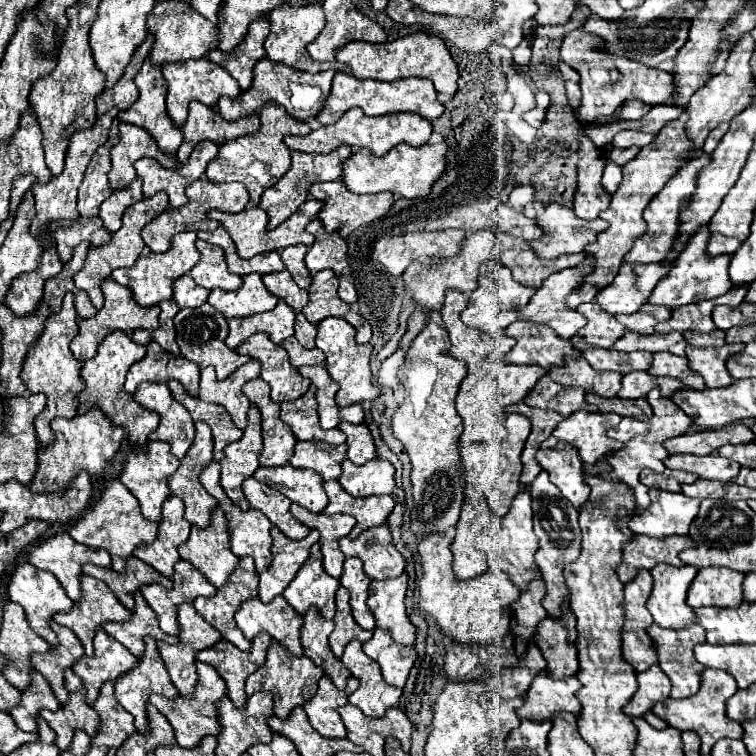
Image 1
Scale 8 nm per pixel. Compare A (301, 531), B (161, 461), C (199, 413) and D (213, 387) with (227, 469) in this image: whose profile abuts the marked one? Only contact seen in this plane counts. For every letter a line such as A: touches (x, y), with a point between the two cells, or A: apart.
A: touches (243, 491)
B: apart
C: touches (230, 444)
D: touches (247, 418)

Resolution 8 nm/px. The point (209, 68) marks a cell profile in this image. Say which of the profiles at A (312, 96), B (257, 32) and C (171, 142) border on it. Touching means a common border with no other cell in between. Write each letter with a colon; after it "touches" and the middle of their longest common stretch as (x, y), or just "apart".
A: touches (226, 96)
B: touches (233, 77)
C: touches (165, 100)

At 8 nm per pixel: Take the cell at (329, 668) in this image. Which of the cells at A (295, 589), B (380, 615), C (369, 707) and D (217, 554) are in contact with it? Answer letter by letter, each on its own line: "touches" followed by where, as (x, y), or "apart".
A: touches (320, 612)
B: apart
C: touches (344, 665)
D: apart

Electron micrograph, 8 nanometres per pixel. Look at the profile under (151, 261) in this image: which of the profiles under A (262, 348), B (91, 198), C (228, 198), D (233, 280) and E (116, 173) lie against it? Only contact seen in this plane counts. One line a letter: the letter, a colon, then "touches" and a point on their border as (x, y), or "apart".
A: apart
B: apart
C: touches (170, 241)
D: touches (198, 253)
E: apart

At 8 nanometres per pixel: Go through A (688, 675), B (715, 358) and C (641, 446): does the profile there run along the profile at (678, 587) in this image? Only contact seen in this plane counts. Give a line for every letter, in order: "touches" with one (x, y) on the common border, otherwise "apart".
A: touches (673, 627)
B: apart
C: apart

